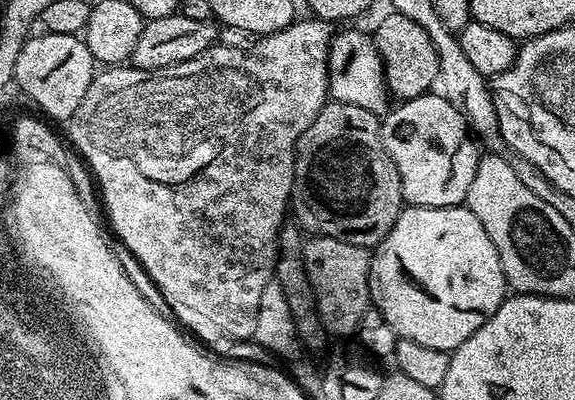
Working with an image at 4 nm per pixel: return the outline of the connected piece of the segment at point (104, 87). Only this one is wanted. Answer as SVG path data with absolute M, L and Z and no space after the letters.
M297 18L286 29L257 38L253 47L217 45L190 61L174 65L170 70L143 71L131 65L109 66L101 70L104 71L101 75L100 72L93 74L90 89L86 89L86 97L82 97L82 105L78 105L78 109L74 109L74 113L66 121L69 139L67 142L74 151L76 146L77 153L88 162L88 167L100 186L100 195L104 198L104 207L108 210L108 219L112 222L117 237L124 242L125 249L144 266L145 273L156 282L161 297L168 302L167 310L193 336L201 335L208 343L214 342L216 335L221 335L224 339L251 340L256 334L262 293L266 285L274 279L280 229L284 226L290 211L296 146L302 133L310 129L314 117L318 117L329 98L328 50L334 31L323 19L307 18Z

